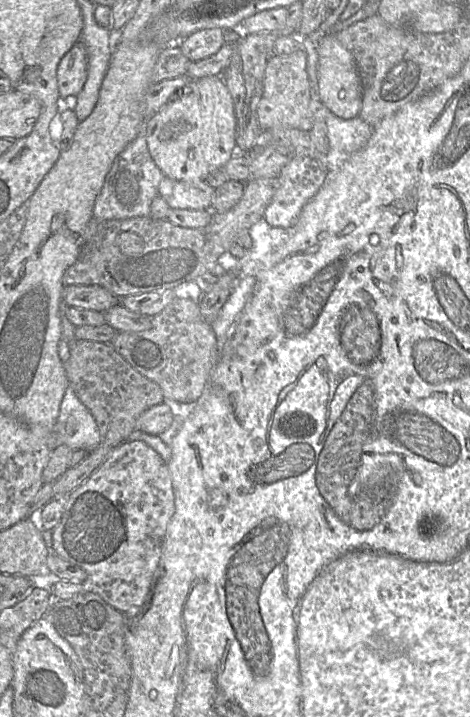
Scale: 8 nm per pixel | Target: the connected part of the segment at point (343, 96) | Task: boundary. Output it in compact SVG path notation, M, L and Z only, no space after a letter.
M334 34L324 36L318 46L318 86L320 97L330 112L342 119L358 116L362 106L362 83L352 54Z

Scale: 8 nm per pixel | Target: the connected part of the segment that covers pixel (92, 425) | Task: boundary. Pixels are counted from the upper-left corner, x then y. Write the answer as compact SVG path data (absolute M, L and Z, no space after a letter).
M70 385L65 390L55 423L54 436L59 444L88 453L100 442L97 423L88 408L78 399Z

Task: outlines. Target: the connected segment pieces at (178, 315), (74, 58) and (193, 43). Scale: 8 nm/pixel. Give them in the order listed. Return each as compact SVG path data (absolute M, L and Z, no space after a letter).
M175 298L172 302L170 302L160 313L152 316L152 325L151 328L139 331L139 332L125 332L125 331L117 331L114 338L107 342L140 374L147 377L148 379L154 381L161 388L164 401L174 400L178 402L196 402L196 400L203 394L206 389L211 373L219 359L219 341L217 341L214 331L211 328L211 325L208 324L202 317L198 304L193 302L190 299L185 298Z
M79 40L62 57L57 67L57 83L61 99L76 97L86 82L88 55L84 43Z
M221 28L199 30L180 41L178 47L191 62L201 61L223 47L223 34L224 30Z

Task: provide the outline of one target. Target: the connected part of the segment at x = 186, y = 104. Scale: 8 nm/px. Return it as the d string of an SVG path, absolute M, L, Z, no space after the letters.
M221 76L193 80L143 127L149 154L164 176L178 181L204 181L214 170L223 169L236 145L236 117L232 97Z

